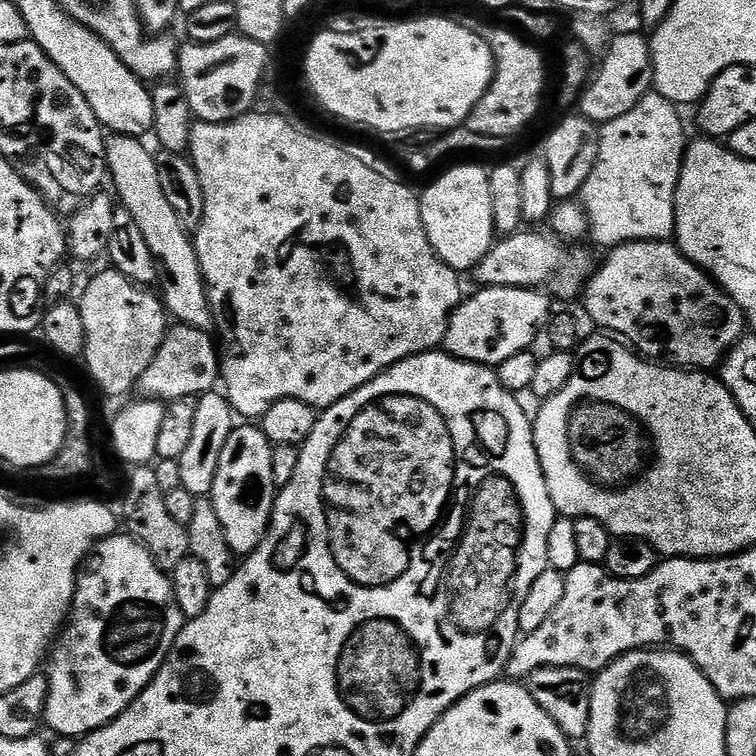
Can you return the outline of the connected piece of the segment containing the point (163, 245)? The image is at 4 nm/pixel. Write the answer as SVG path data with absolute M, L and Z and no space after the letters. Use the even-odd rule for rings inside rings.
M109 135L106 140L108 149L108 176L110 184L116 187L115 195L119 203L131 214L132 221L142 230L146 246L154 254L166 279L163 281L162 299L168 315L173 321L189 324L205 330L213 327L212 307L208 301L208 287L204 284L204 275L198 262L198 254L189 229L178 218L174 206L162 191L158 182L156 157L140 145L134 136ZM120 195L120 196L119 196ZM168 276L168 281L167 280Z

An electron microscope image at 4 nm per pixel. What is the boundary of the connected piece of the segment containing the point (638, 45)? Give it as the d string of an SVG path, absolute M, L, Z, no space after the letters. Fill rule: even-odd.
M636 32L613 35L608 50L602 56L604 65L600 73L584 88L578 101L579 115L592 120L596 125L609 124L614 118L622 118L626 110L634 110L640 99L648 95L652 82L652 46ZM596 78L596 81L595 81Z

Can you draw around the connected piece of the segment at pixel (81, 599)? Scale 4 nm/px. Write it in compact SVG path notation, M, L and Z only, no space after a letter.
M113 534L96 541L76 573L72 611L46 660L48 698L43 723L49 724L57 737L75 738L83 738L111 724L158 674L185 623L182 610L174 598L169 573L156 563L146 546L127 534Z

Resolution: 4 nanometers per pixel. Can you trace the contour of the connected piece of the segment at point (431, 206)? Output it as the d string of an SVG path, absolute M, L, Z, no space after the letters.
M460 164L449 172L444 172L425 192L420 196L420 213L422 214L422 226L426 230L426 238L430 238L430 246L457 274L464 274L464 271L475 269L482 258L492 249L494 237L497 235L494 226L494 202L490 198L489 169L479 168L476 164Z

